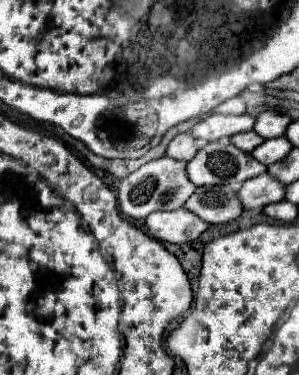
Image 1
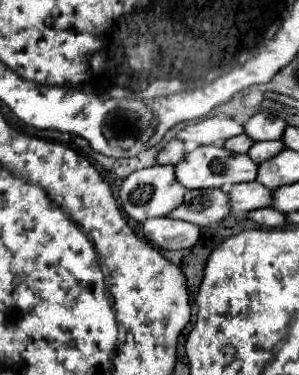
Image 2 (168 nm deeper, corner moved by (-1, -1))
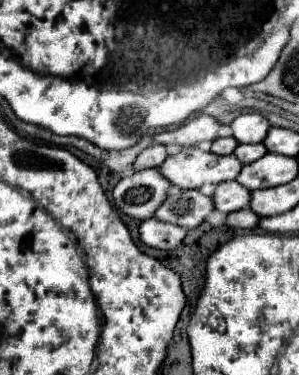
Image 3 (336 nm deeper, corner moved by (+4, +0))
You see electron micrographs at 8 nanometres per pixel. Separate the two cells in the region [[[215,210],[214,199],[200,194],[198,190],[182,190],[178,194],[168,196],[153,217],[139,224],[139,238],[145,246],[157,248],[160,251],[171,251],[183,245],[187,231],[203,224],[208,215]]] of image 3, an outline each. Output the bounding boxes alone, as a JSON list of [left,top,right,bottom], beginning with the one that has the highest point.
[[153,190,214,231],[139,217,186,251]]

